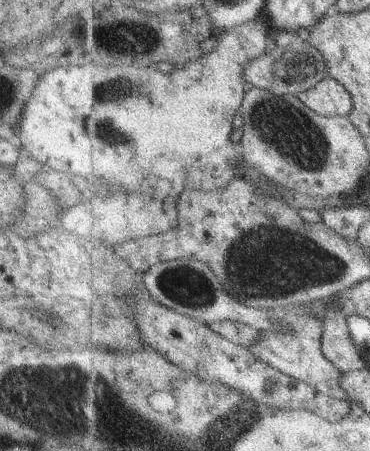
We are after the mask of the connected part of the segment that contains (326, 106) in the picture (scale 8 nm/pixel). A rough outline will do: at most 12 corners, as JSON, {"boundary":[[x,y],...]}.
{"boundary":[[330,77],[299,97],[324,116],[348,116],[354,99]]}

